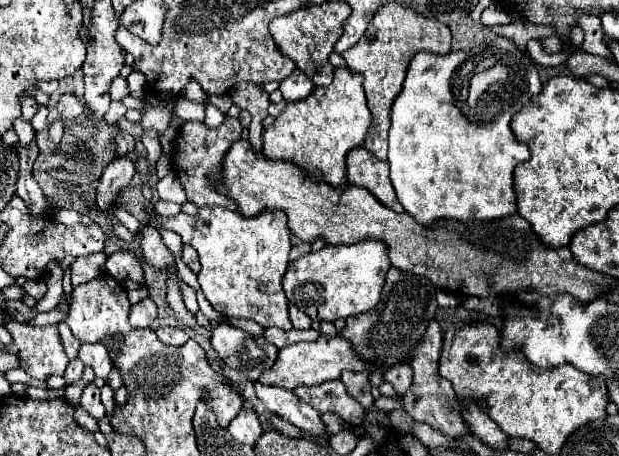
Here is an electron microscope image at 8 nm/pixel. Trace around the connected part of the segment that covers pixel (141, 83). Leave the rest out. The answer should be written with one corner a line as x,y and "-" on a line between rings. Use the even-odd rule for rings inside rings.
133,69
133,73
127,77
129,89
131,89
131,97
137,97
137,93
145,93
145,75
137,69

